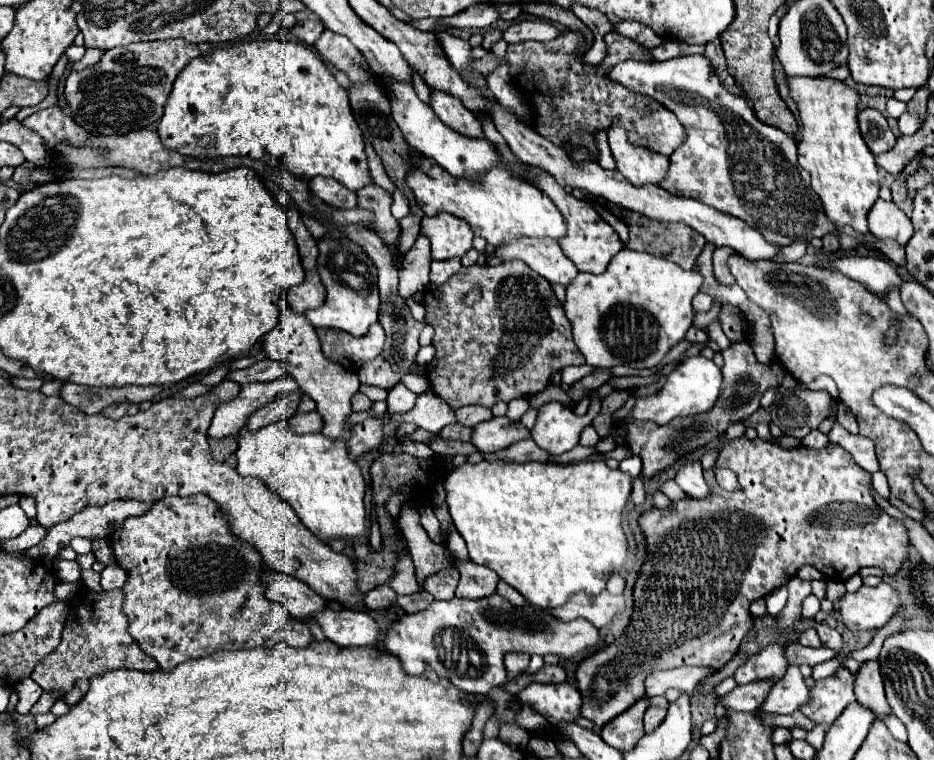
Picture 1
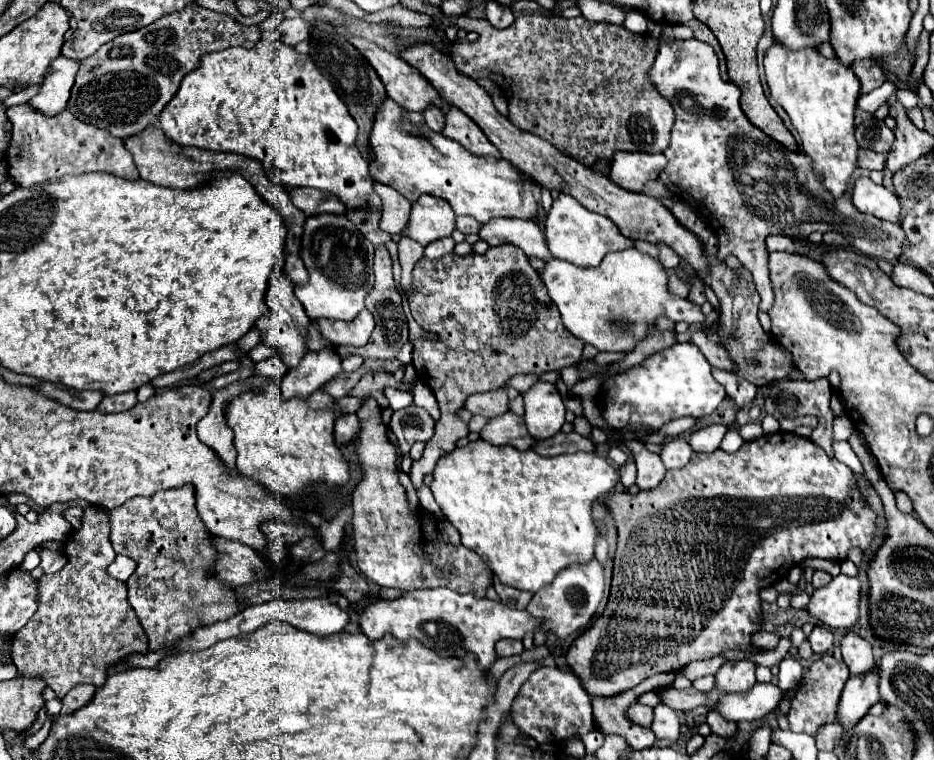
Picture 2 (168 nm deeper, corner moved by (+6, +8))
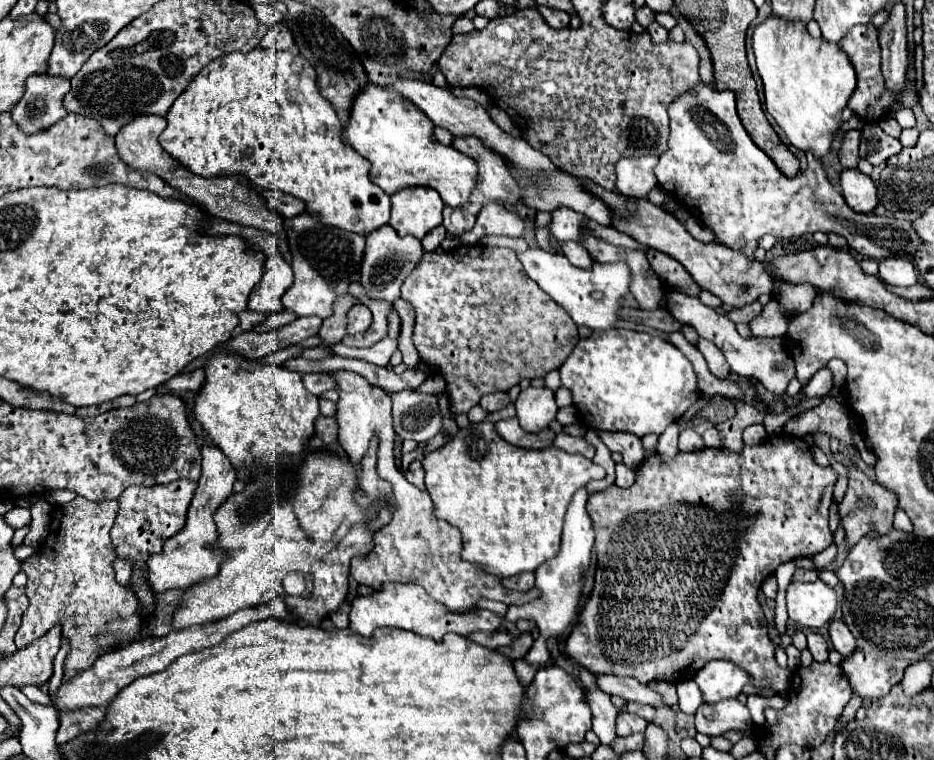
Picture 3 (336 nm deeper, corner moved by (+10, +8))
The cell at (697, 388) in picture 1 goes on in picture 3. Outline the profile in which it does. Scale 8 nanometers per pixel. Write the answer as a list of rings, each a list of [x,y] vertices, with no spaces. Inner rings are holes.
[[[613,330],[613,332],[593,332],[589,338],[579,340],[573,348],[571,356],[559,368],[561,382],[571,390],[575,408],[583,418],[583,426],[595,426],[601,430],[619,430],[631,432],[635,436],[645,434],[661,434],[671,422],[681,418],[691,406],[695,406],[703,392],[697,386],[697,374],[689,358],[677,350],[673,344],[661,340],[659,336],[651,336],[645,332],[633,330]]]

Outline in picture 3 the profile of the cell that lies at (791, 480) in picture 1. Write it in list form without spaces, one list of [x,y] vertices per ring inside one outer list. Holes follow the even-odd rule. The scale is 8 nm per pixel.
[[[773,434],[765,442],[757,446],[745,446],[743,452],[731,452],[731,450],[715,450],[715,448],[703,448],[697,452],[679,452],[673,460],[665,460],[661,456],[651,456],[639,464],[635,470],[637,478],[631,488],[619,488],[611,486],[603,492],[595,492],[587,500],[587,512],[593,520],[595,530],[595,548],[597,548],[597,570],[595,570],[595,588],[591,592],[589,602],[585,604],[583,612],[579,614],[579,622],[575,624],[571,636],[567,638],[567,656],[569,660],[581,664],[591,674],[613,674],[613,676],[631,676],[637,678],[641,684],[649,684],[651,680],[665,680],[671,684],[679,684],[683,680],[695,678],[695,674],[711,660],[729,660],[741,666],[745,672],[753,676],[753,684],[757,688],[771,686],[777,694],[785,694],[791,684],[791,672],[781,668],[775,662],[775,646],[767,636],[767,620],[759,606],[757,594],[761,584],[767,580],[767,576],[775,574],[777,566],[789,560],[795,560],[799,556],[811,556],[817,554],[833,544],[833,532],[829,528],[829,508],[833,502],[833,488],[837,482],[837,472],[831,466],[819,466],[813,460],[811,446],[789,434]],[[731,492],[741,492],[743,502],[733,502]]]

